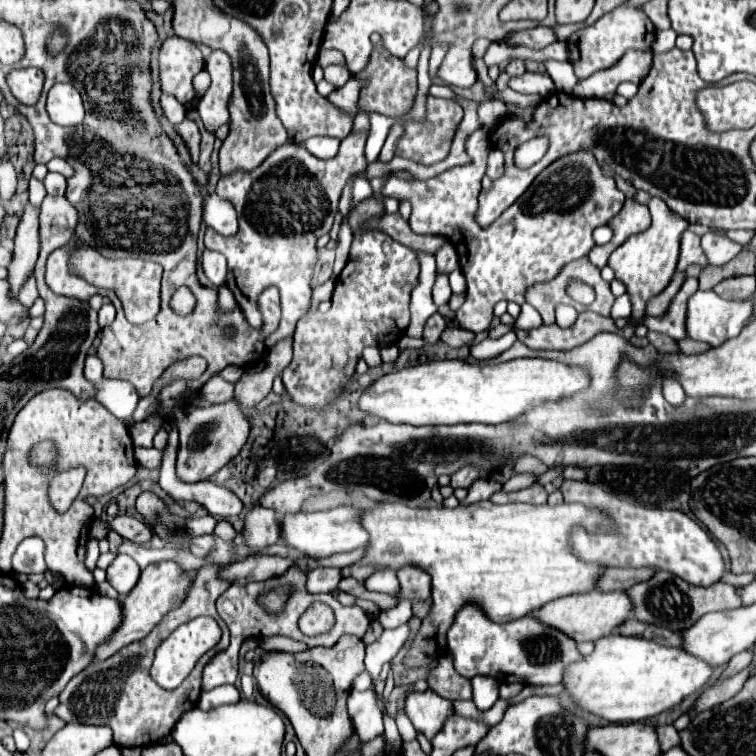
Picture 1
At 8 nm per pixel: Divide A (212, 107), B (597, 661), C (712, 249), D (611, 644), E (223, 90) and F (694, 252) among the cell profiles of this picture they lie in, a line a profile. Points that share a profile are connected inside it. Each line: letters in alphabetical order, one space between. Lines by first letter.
A E
B D
C
F

